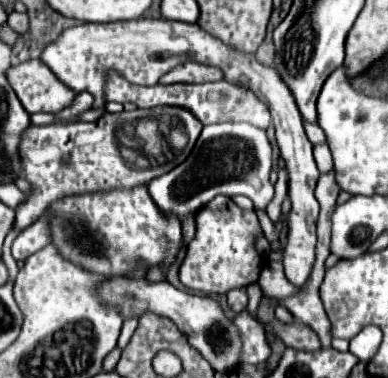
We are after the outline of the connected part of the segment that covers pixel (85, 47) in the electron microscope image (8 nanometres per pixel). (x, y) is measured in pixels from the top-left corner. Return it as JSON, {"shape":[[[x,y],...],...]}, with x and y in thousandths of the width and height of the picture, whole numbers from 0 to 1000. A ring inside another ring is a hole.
{"shape":[[[351,50],[351,56],[294,56],[294,61],[211,61],[180,77],[165,77],[160,93],[134,108],[113,140],[108,161],[134,183],[134,193],[170,220],[196,246],[232,241],[242,251],[237,288],[268,288],[268,220],[284,188],[299,188],[345,225],[402,225],[407,209],[448,183],[454,172],[505,161],[521,172],[546,172],[572,183],[588,220],[613,220],[619,230],[647,238],[686,283],[696,288],[701,325],[711,336],[711,373],[722,405],[737,426],[742,452],[742,521],[753,532],[753,558],[742,569],[742,643],[732,659],[732,722],[737,738],[765,759],[789,749],[814,659],[814,585],[825,542],[809,521],[809,495],[820,479],[820,447],[804,415],[804,378],[794,373],[778,331],[773,294],[747,235],[732,225],[722,198],[675,167],[655,146],[629,146],[624,135],[577,119],[562,98],[531,87],[505,61],[433,56],[433,50]]]}

